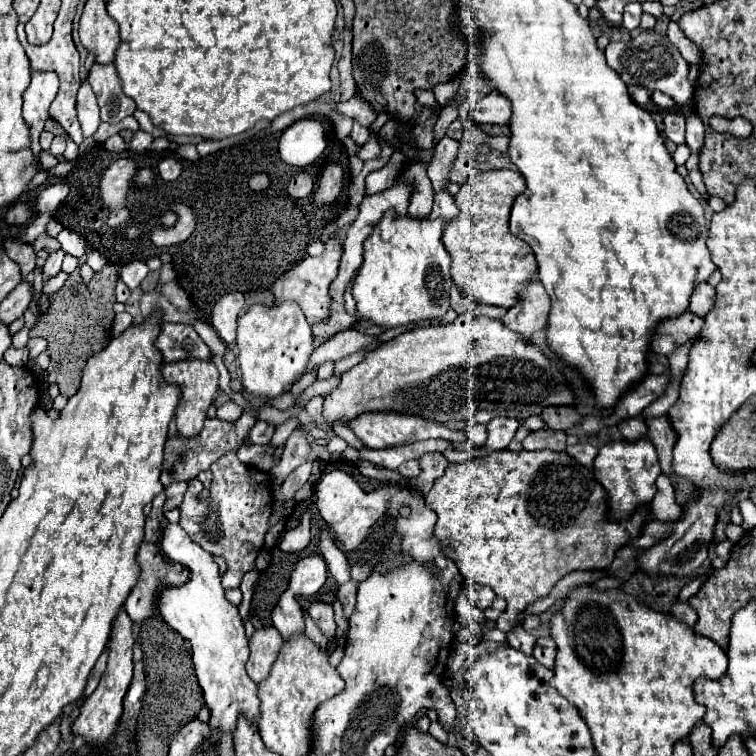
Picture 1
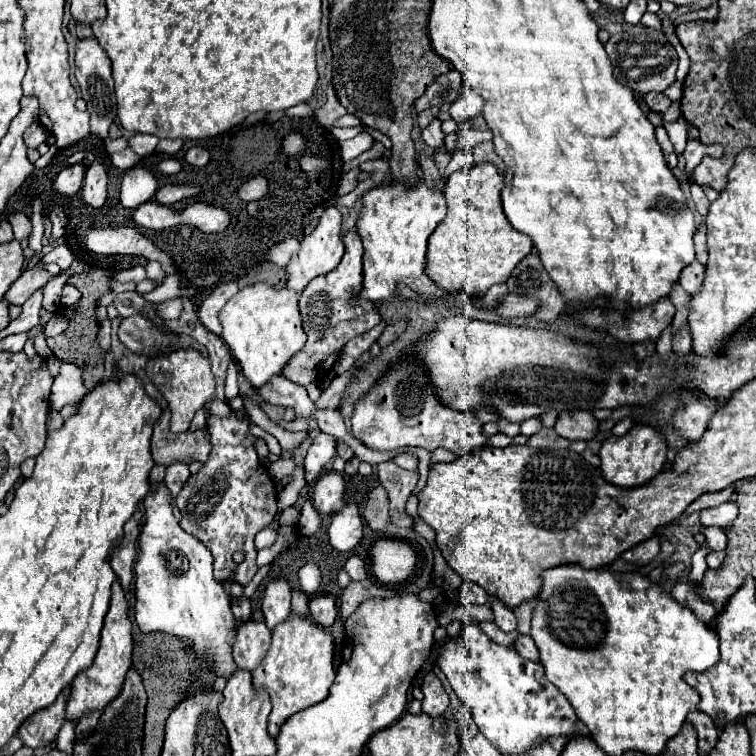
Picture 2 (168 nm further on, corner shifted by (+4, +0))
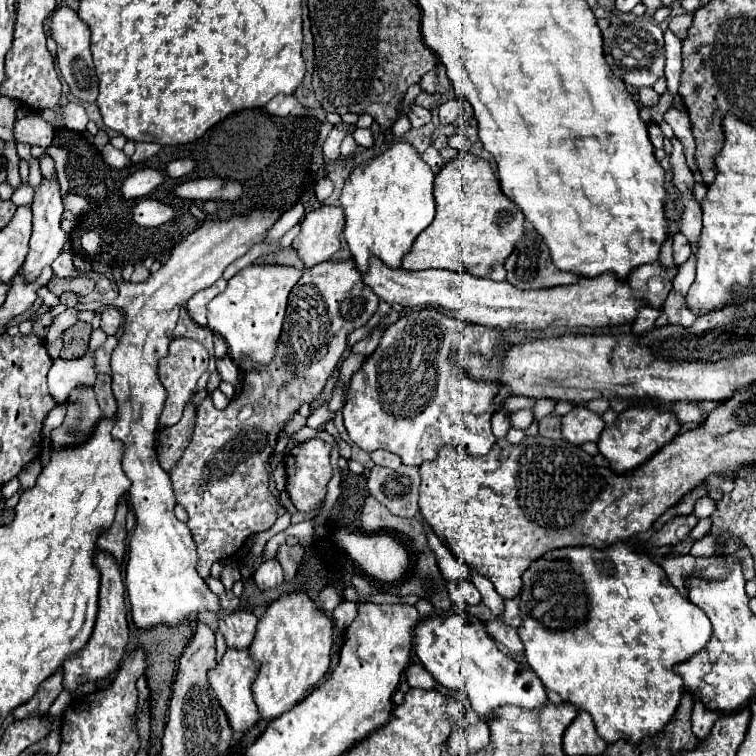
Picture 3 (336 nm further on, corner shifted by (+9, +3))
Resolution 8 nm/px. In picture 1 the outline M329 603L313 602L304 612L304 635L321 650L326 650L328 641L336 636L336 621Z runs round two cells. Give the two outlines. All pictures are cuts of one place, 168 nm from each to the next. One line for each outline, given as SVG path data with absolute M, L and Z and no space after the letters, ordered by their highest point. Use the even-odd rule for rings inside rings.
M313 602L307 612L324 637L328 641L332 641L336 636L336 621L334 620L332 605L324 602Z
M307 611L304 612L304 621L305 621L305 632L304 635L307 637L307 639L310 639L312 643L315 643L315 645L318 645L321 650L326 650L328 646L328 639L326 639L319 629L314 624L313 619L311 619L310 615Z

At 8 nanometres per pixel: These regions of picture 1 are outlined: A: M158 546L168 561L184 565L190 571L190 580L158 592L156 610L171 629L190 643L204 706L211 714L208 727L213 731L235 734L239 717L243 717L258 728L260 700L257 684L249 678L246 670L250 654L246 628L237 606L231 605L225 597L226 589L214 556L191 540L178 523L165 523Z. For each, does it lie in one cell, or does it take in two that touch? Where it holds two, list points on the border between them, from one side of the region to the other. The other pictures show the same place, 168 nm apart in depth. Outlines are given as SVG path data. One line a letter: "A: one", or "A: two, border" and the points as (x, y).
A: one

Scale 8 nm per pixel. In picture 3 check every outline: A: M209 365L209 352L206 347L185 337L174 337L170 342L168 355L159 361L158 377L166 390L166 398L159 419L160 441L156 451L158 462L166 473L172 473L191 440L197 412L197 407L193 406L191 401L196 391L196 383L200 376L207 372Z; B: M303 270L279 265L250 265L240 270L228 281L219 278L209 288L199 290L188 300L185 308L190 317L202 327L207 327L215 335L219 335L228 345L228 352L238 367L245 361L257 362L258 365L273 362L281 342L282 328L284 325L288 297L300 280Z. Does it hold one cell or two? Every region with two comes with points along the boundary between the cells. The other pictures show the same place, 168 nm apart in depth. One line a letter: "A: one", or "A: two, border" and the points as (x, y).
A: two, border (190, 403), (185, 407), (178, 421), (172, 425), (160, 428)
B: two, border (227, 281), (225, 287), (206, 305), (207, 326)

